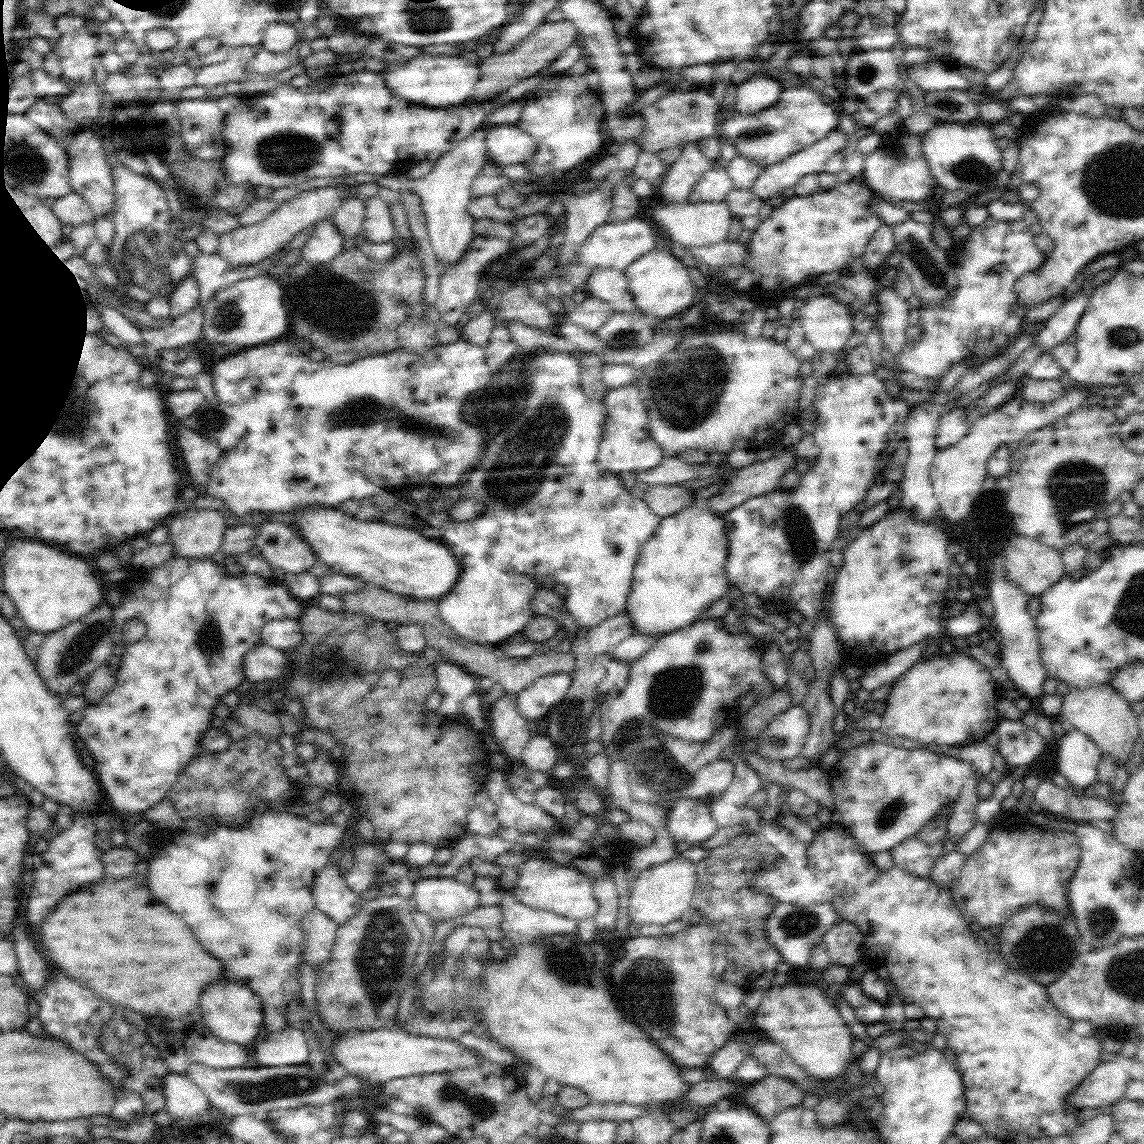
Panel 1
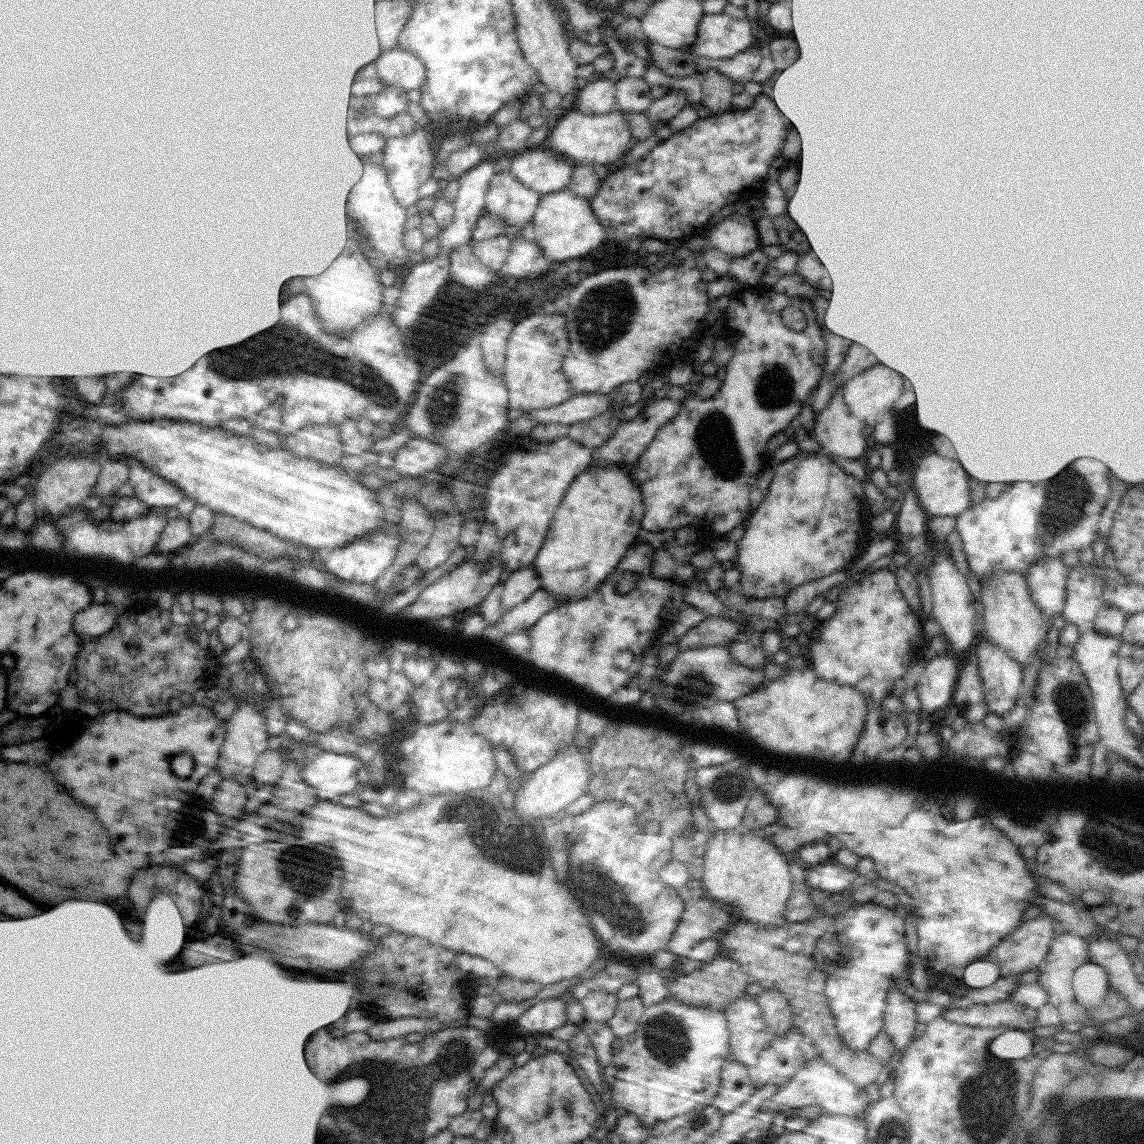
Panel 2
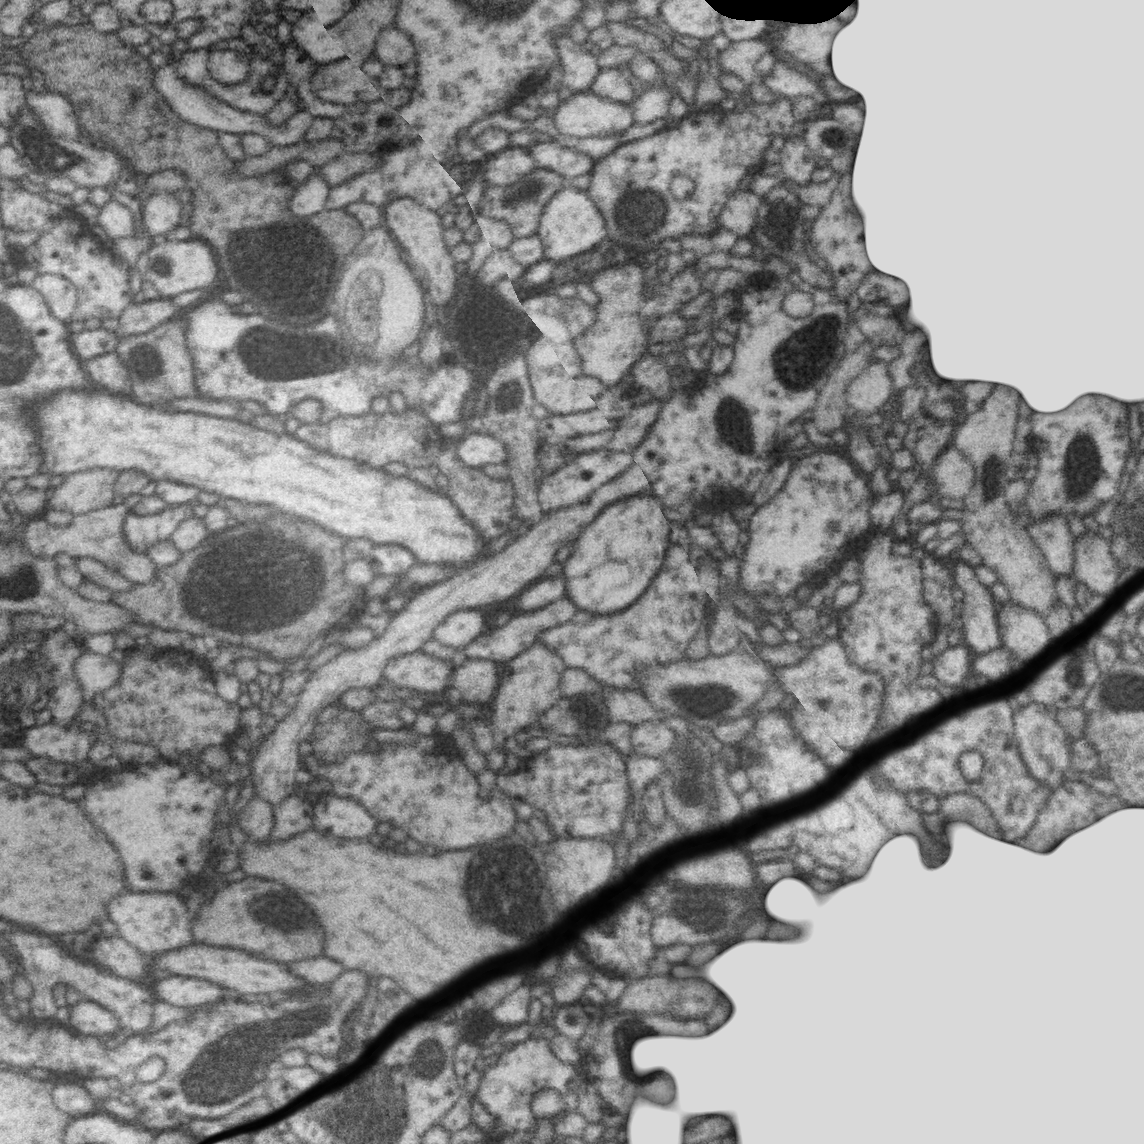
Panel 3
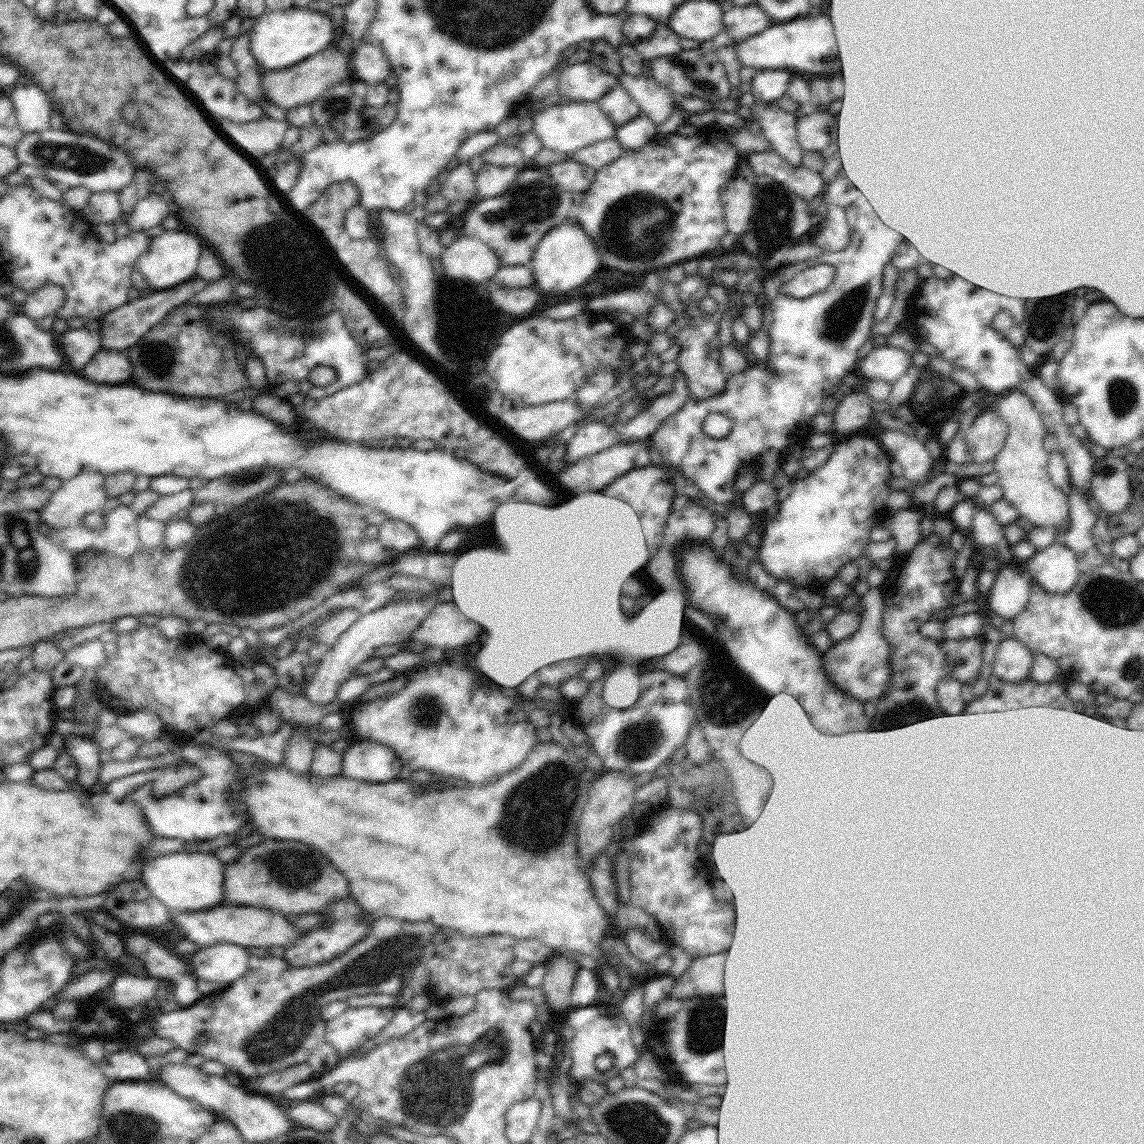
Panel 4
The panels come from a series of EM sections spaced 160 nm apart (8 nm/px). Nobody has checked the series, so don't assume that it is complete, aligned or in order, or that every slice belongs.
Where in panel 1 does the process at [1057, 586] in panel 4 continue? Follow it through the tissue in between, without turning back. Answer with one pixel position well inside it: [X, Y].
[1079, 760]

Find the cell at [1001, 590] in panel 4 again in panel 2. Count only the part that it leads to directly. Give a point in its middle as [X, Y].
[953, 609]

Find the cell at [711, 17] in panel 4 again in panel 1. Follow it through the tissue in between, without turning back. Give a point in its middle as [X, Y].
[759, 92]

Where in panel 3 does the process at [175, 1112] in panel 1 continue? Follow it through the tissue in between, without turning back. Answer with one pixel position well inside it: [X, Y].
[91, 1019]

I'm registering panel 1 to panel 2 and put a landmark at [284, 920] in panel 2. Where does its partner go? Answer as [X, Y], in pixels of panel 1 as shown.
[338, 1026]

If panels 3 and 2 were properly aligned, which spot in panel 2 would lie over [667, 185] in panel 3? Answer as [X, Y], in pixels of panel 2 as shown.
[657, 201]

